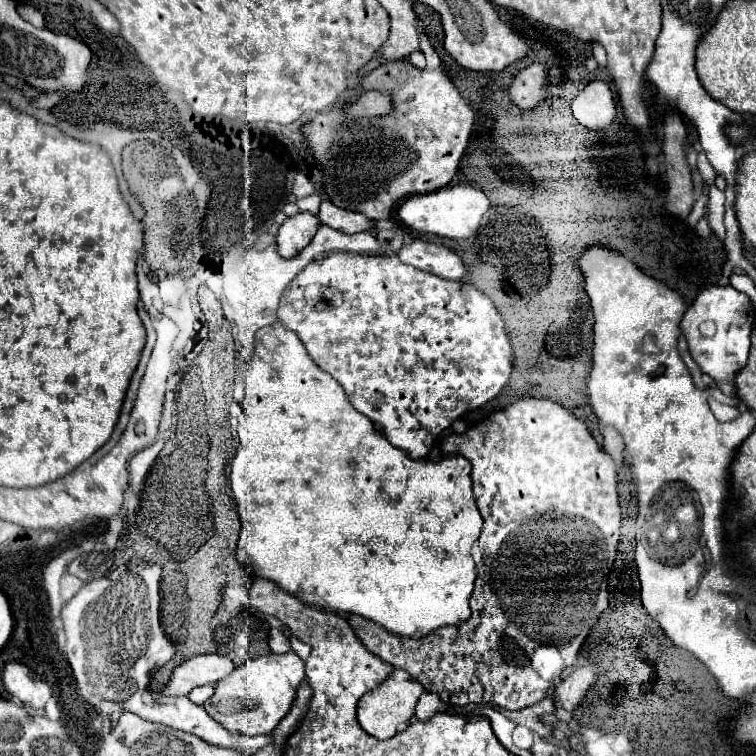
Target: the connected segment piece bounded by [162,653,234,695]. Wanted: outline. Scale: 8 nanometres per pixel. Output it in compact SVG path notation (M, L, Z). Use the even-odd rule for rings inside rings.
M198 655L180 663L162 693L166 695L188 695L198 685L216 685L234 671L234 663L222 655Z

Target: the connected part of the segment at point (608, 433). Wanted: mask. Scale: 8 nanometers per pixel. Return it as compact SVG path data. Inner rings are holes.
M604 429L604 451L616 461L616 463L622 463L622 451L624 451L624 445L622 445L622 437L612 429Z

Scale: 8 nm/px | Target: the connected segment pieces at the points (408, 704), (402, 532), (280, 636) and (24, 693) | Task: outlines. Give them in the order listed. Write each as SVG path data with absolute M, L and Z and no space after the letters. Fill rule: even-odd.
M394 669L392 675L378 687L374 687L372 691L368 691L360 701L358 701L358 723L360 727L376 737L376 739L390 739L396 735L398 727L402 723L408 723L414 715L414 707L418 697L424 693L422 685L418 681L414 681L414 677L410 677L406 671L402 669Z
M270 325L264 331L260 331L258 341L256 341L256 351L248 363L246 377L244 377L245 372L236 370L234 385L230 389L232 403L228 407L228 423L230 423L230 435L236 445L236 455L230 465L230 493L234 491L236 495L238 515L242 526L238 539L238 561L244 563L250 575L264 577L264 579L278 583L282 589L286 589L294 597L300 597L308 605L318 605L318 609L332 611L332 613L358 613L378 623L380 627L392 633L406 635L406 637L424 637L438 627L464 623L470 617L468 601L470 601L470 595L474 591L474 581L476 581L476 563L472 559L470 549L472 549L472 543L478 541L480 531L482 531L482 517L478 513L478 507L472 495L470 463L464 457L448 457L448 459L442 459L440 463L412 461L402 449L396 449L394 445L390 445L386 437L374 429L372 421L366 415L358 413L350 405L348 395L344 393L342 385L334 381L326 371L314 365L304 345L302 345L302 357L300 357L300 345L296 345L292 353L290 347L286 351L284 343L286 343L286 335L284 335L282 325L278 327ZM266 335L276 337L280 345L276 349L268 349L264 345Z
M270 629L270 635L268 635L268 643L270 643L270 650L274 654L285 654L292 651L290 647L290 641L286 637L286 633L282 629Z
M8 663L4 667L4 685L6 691L16 697L18 701L22 701L24 705L30 705L32 709L44 709L48 699L50 699L50 691L44 691L42 685L44 681L34 675L28 667L24 665L12 665Z

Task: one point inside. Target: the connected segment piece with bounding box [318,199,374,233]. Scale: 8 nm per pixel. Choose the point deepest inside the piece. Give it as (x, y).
(346, 221)

